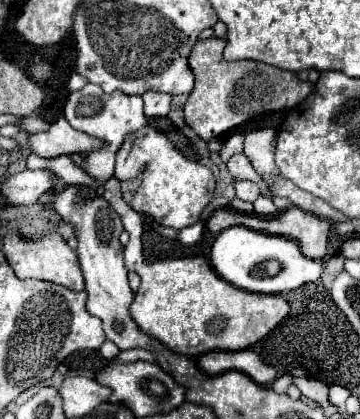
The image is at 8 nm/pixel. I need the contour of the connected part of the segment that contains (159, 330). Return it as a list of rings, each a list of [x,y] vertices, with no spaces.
[[[188,256],[188,258],[166,258],[152,264],[144,264],[136,270],[142,278],[142,284],[134,296],[130,306],[132,318],[142,326],[146,334],[160,338],[170,350],[180,352],[184,356],[200,356],[210,350],[244,350],[256,342],[260,342],[270,330],[274,330],[290,312],[290,304],[280,296],[268,294],[254,294],[240,290],[220,278],[210,262],[202,256]]]

